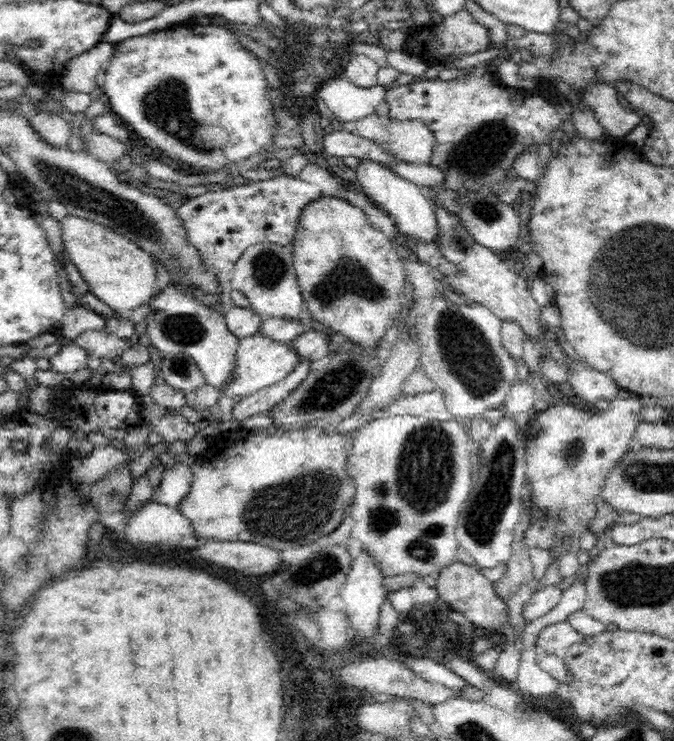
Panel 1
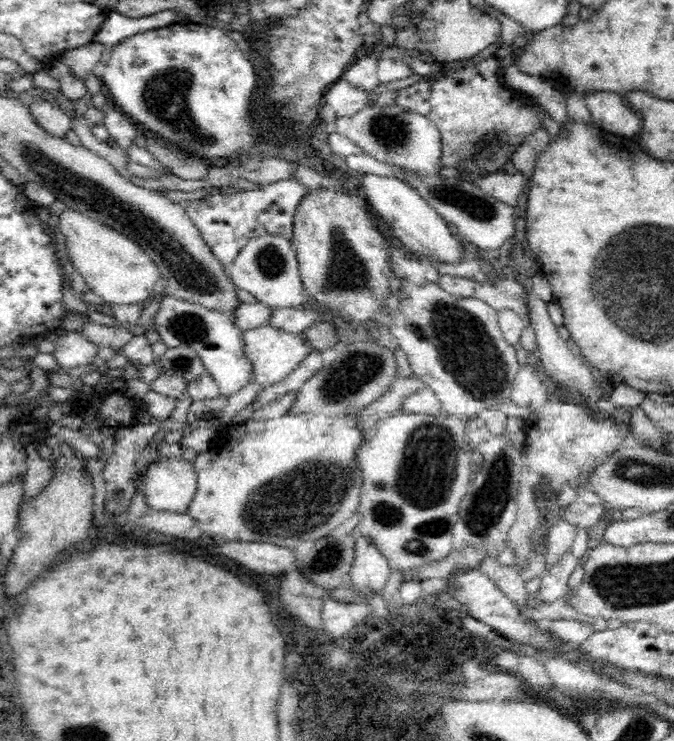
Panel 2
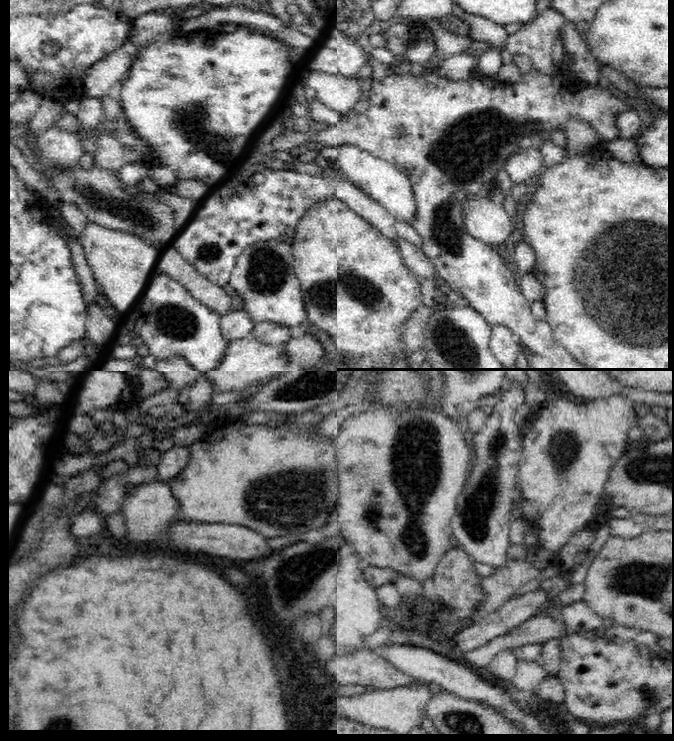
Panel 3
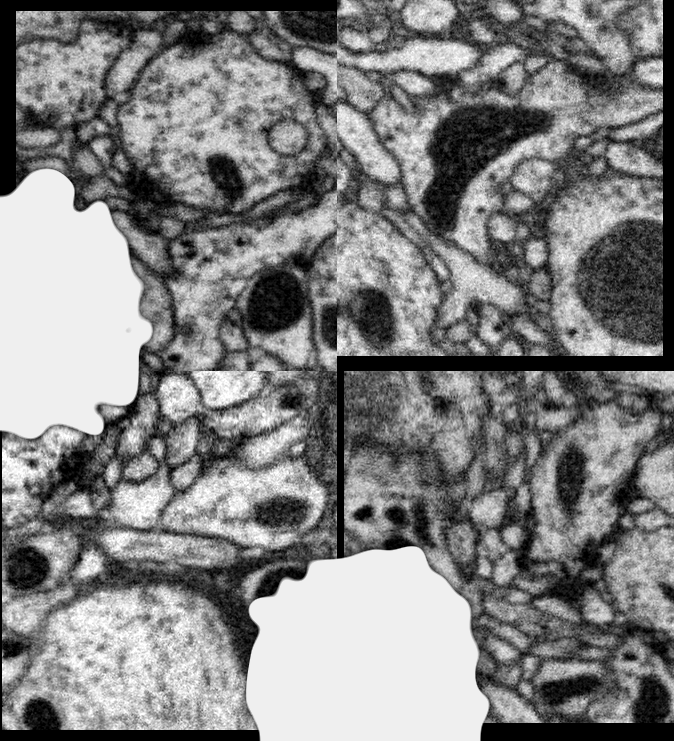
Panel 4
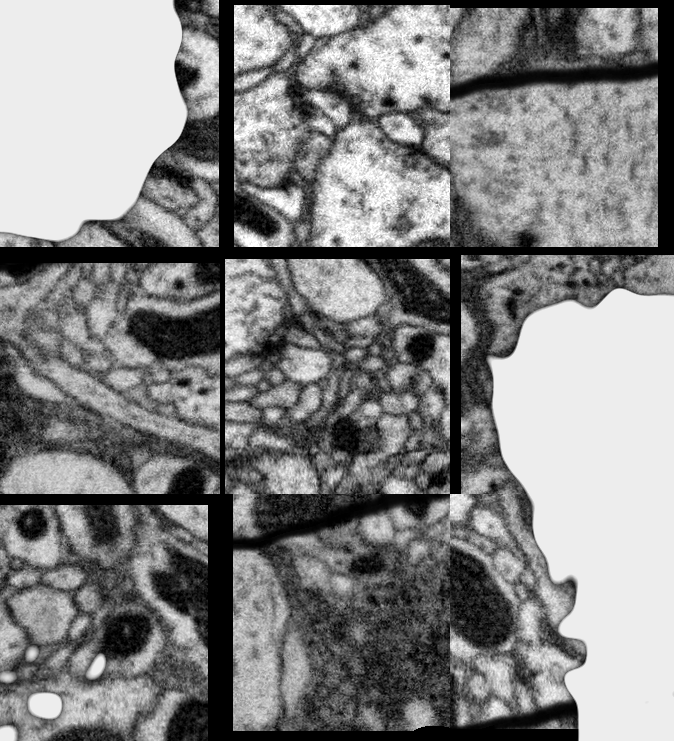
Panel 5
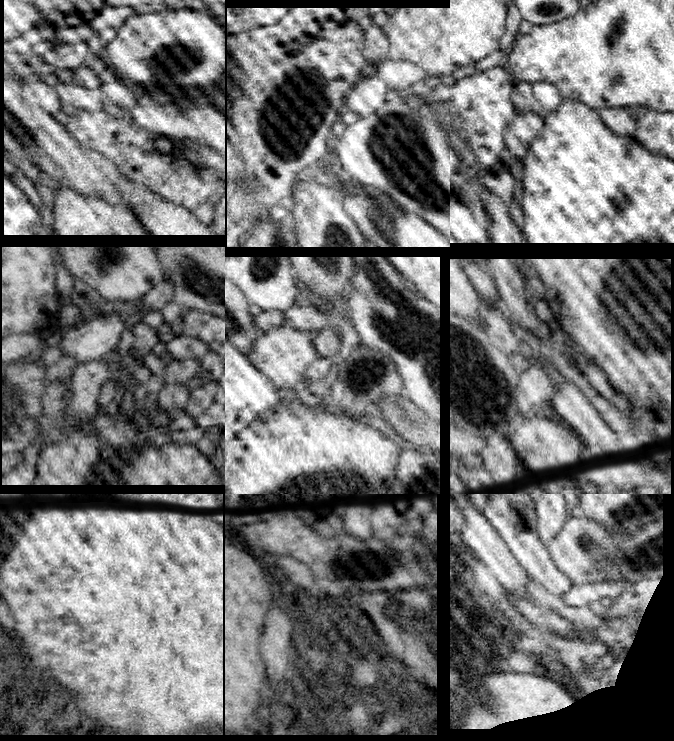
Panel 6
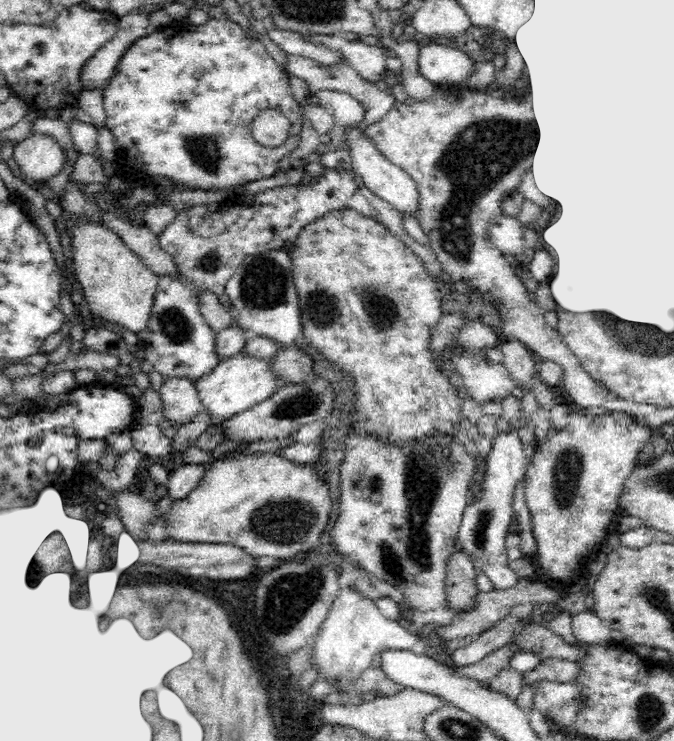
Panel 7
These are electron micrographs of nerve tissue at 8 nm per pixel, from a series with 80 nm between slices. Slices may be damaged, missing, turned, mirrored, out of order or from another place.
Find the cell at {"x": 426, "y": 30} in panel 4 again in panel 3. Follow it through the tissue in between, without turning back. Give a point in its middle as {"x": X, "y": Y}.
{"x": 430, "y": 0}

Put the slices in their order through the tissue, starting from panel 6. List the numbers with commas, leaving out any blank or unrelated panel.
6, 5, 2, 1, 3, 7, 4

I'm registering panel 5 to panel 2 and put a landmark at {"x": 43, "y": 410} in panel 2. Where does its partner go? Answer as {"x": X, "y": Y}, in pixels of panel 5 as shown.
{"x": 269, "y": 432}

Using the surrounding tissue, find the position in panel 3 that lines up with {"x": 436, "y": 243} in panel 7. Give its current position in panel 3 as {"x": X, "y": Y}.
{"x": 425, "y": 237}

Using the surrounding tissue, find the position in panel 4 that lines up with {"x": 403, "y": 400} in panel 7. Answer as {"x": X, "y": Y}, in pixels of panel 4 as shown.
{"x": 409, "y": 382}

